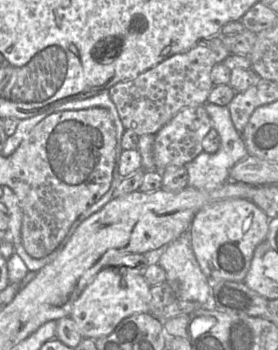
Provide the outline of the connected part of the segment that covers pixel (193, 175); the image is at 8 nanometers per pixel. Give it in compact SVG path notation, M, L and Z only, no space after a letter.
M205 103L205 109L212 121L212 127L220 136L220 147L214 154L201 152L194 160L186 164L188 172L188 186L197 189L215 189L230 181L229 171L240 160L249 155L242 135L236 130L227 106Z

